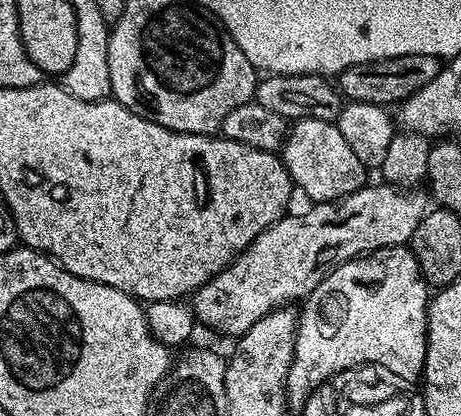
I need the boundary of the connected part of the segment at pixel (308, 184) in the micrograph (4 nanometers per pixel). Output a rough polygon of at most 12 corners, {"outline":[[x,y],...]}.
{"outline":[[294,120],[280,155],[297,191],[333,204],[368,169],[335,121]]}

